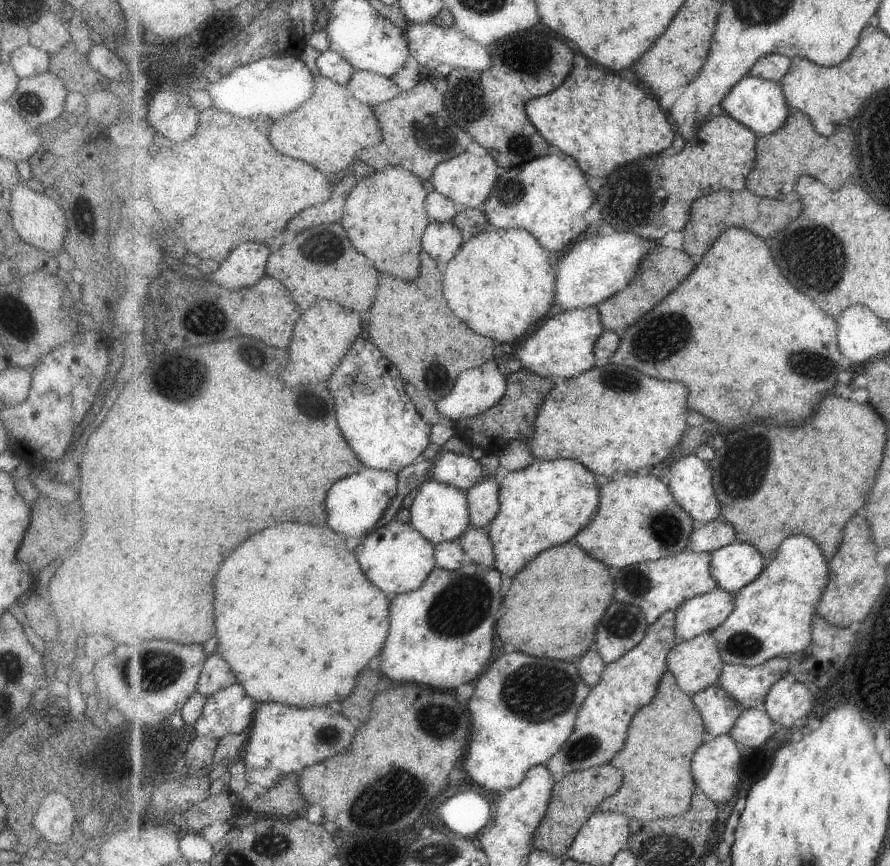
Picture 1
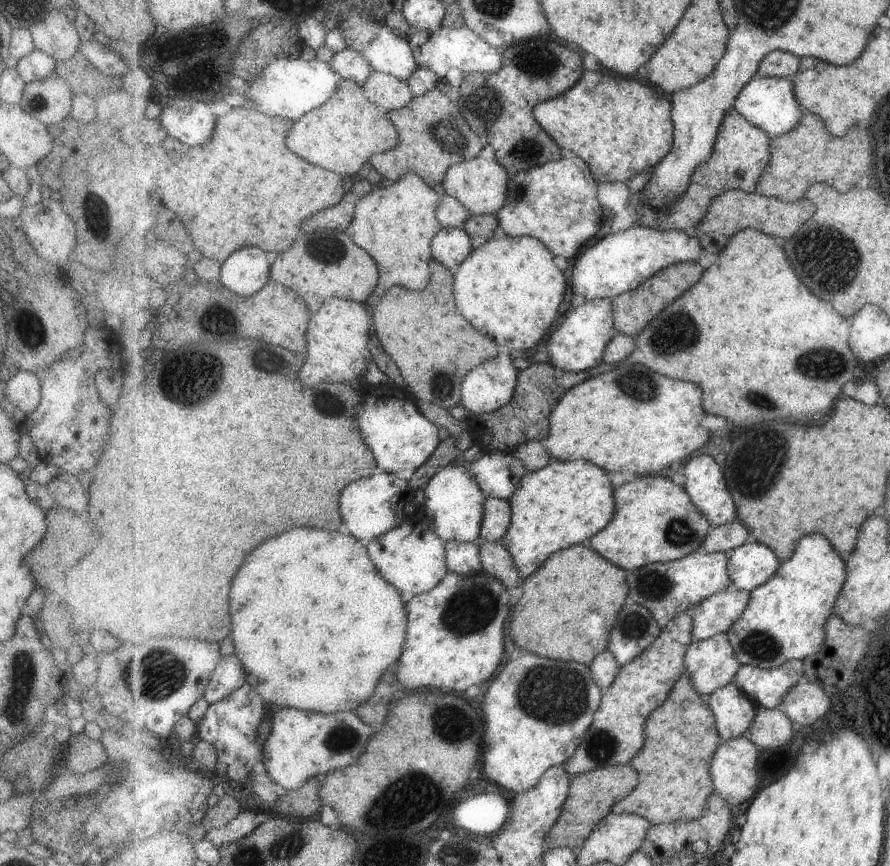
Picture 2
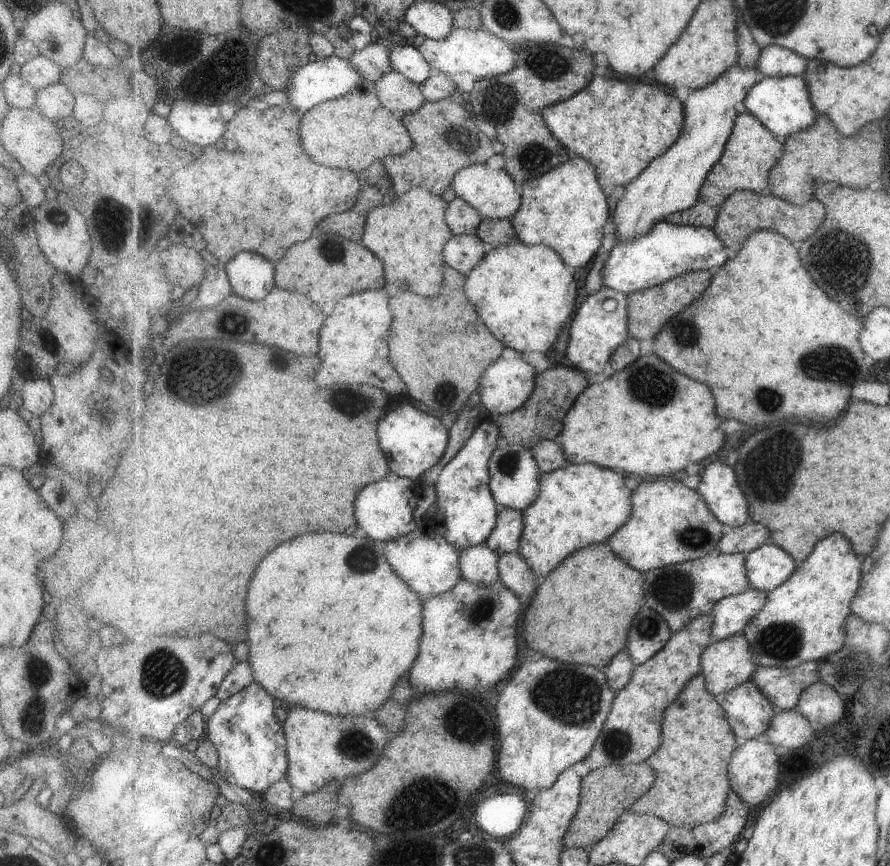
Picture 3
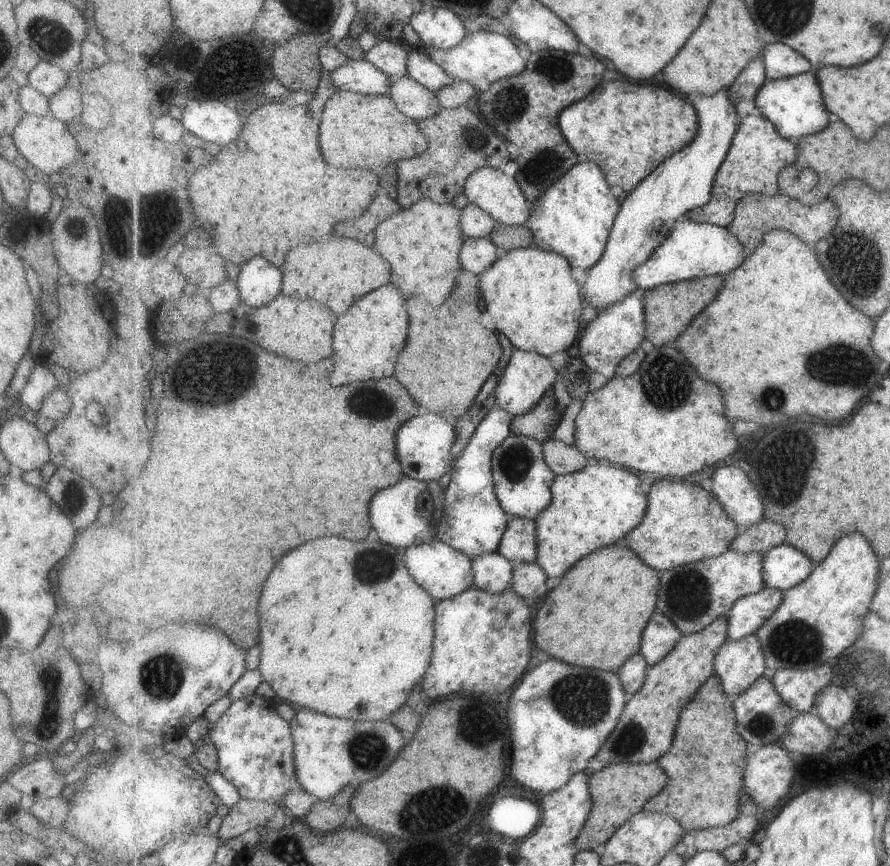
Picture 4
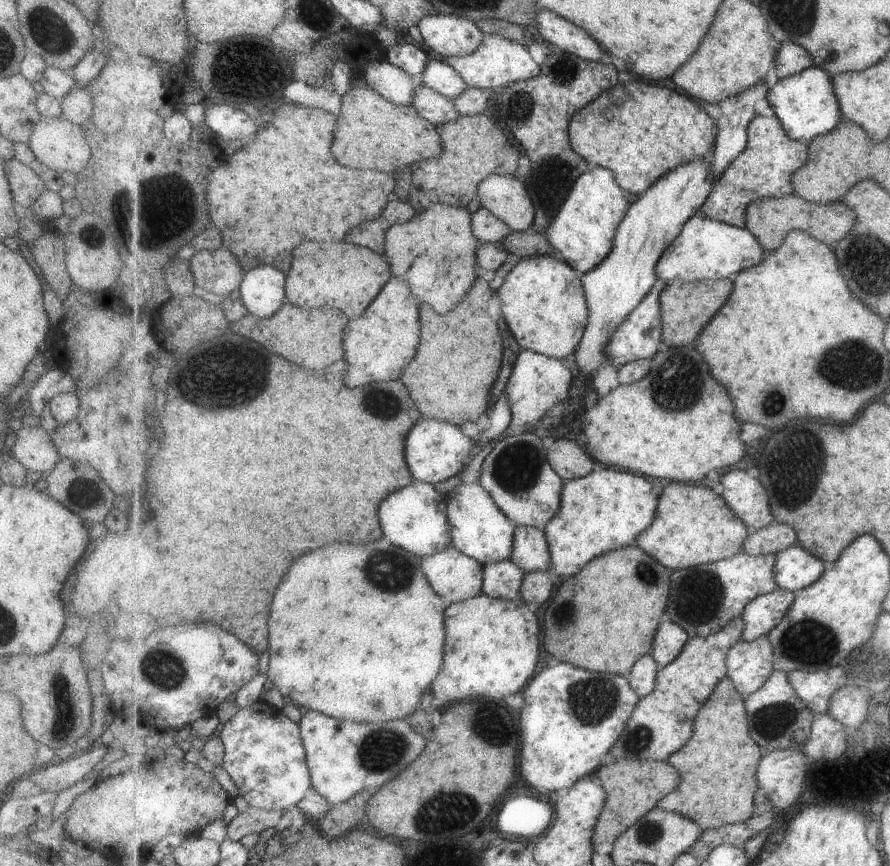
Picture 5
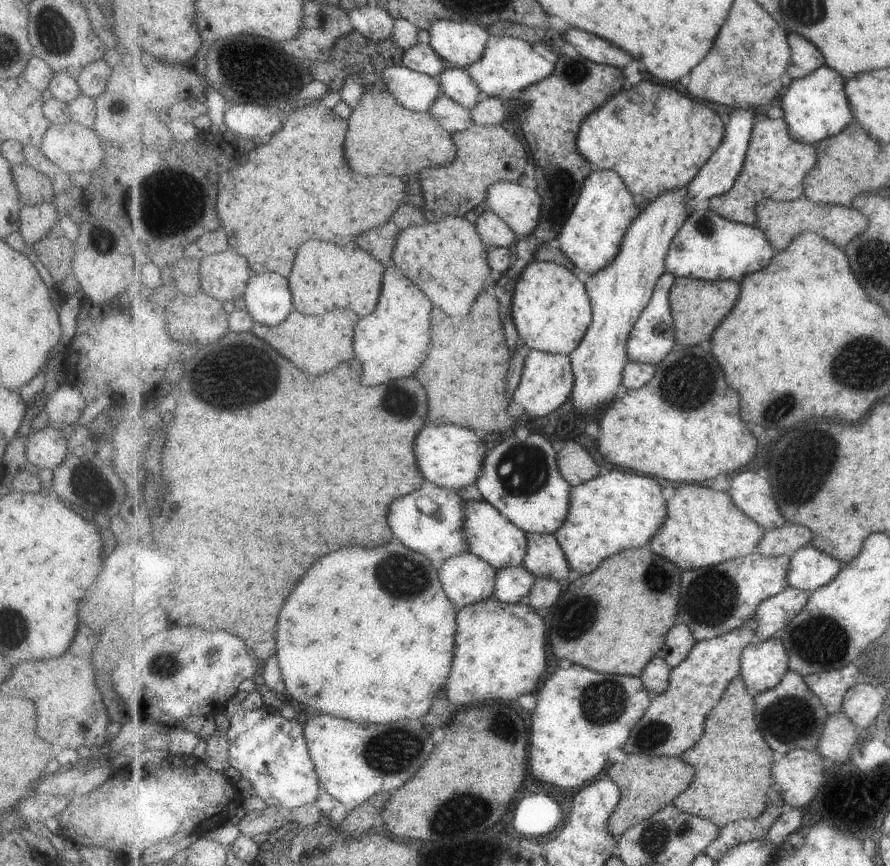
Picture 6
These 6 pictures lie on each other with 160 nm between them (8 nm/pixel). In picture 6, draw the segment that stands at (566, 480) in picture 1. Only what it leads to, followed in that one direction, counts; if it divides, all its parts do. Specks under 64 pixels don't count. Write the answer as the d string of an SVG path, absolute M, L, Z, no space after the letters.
M613 469L603 472L589 482L574 486L570 497L570 513L563 526L555 534L566 552L570 567L579 575L591 574L606 558L623 549L649 545L668 517L668 500L665 500L663 496L663 486L651 476L641 476L641 474L633 474L625 470Z

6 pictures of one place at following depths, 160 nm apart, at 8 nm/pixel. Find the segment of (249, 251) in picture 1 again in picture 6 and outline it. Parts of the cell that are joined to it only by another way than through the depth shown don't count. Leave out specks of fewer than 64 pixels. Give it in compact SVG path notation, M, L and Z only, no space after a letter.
M254 274L244 300L256 322L270 327L279 326L296 310L289 280L279 274Z

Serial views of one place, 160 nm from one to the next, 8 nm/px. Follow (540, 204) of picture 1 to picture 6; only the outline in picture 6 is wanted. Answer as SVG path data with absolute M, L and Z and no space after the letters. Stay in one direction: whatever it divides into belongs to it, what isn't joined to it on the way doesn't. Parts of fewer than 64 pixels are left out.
M596 168L583 183L578 203L558 236L557 245L579 269L591 276L597 274L617 258L627 229L640 215L641 207L635 204L621 175L611 169Z

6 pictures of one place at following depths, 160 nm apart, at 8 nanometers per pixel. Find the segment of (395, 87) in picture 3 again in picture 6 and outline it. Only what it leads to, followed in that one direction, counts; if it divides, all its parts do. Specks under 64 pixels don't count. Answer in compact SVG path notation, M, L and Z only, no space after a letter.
M441 94L429 112L452 134L466 131L473 124L471 110L447 95Z

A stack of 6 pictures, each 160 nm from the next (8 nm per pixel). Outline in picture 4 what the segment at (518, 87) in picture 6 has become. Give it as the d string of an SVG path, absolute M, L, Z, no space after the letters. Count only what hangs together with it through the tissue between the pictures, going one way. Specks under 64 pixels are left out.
M487 31L469 33L459 46L451 50L446 51L435 47L423 48L423 50L452 77L471 84L477 80L483 80L483 78L494 83L505 77L514 77L520 75L528 65L511 37L501 33Z

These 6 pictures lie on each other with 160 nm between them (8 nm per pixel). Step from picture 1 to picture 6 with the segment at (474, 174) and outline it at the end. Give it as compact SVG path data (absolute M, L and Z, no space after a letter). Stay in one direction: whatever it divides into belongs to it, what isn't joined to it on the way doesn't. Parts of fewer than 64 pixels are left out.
M499 181L492 184L486 203L488 209L514 228L519 238L533 233L542 218L542 196L537 189L516 182Z

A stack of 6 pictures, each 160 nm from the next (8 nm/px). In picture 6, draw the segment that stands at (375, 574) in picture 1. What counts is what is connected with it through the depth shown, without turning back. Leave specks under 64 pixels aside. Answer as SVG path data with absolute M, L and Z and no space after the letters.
M467 552L451 557L439 566L447 596L459 609L494 598L498 568L490 562Z

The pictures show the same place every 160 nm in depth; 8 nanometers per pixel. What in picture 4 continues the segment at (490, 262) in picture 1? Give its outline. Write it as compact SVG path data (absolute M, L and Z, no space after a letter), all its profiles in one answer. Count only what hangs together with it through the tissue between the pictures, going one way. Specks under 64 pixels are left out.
M521 247L503 252L499 260L481 278L481 290L487 300L487 308L497 316L497 328L511 338L517 349L538 352L546 357L555 352L574 352L583 332L581 314L585 308L583 290L573 279L570 260L558 252L545 251L537 247Z

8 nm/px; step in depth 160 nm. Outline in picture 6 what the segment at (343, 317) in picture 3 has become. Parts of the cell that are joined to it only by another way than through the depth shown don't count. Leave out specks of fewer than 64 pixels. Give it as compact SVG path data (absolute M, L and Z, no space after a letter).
M394 264L387 266L382 292L377 310L363 318L359 328L355 328L355 352L365 368L363 384L367 386L413 376L429 356L429 342L433 334L431 298Z

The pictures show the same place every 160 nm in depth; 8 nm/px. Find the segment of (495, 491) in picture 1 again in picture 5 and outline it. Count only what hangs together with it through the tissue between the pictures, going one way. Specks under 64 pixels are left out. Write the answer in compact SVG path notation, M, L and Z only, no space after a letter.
M518 526L510 559L526 573L529 571L550 572L552 552L546 532L535 527Z

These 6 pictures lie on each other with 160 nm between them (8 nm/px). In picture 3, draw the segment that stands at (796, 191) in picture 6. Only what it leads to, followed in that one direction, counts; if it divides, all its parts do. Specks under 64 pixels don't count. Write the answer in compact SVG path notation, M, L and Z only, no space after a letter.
M749 112L739 113L734 126L733 134L726 144L726 151L723 153L722 159L713 167L710 175L702 188L702 194L699 197L699 202L689 210L683 212L683 224L695 224L698 227L714 228L716 225L720 208L726 203L726 200L737 191L755 191L763 193L769 190L770 174L772 168L782 159L786 145L783 140L775 136L774 132L763 124L759 117Z

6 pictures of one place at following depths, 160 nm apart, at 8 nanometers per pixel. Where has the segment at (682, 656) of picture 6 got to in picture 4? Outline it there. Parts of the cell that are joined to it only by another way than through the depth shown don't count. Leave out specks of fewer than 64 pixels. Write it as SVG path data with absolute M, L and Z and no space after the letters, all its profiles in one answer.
M657 610L643 633L641 654L649 665L656 665L674 651L683 635L667 614Z

